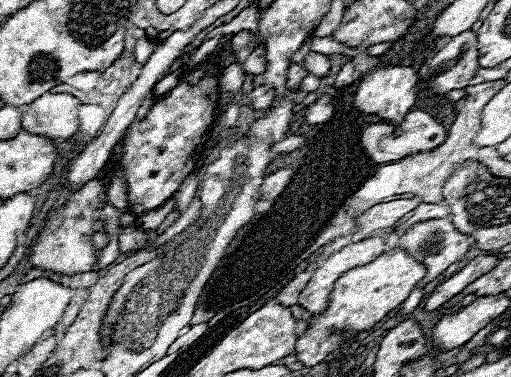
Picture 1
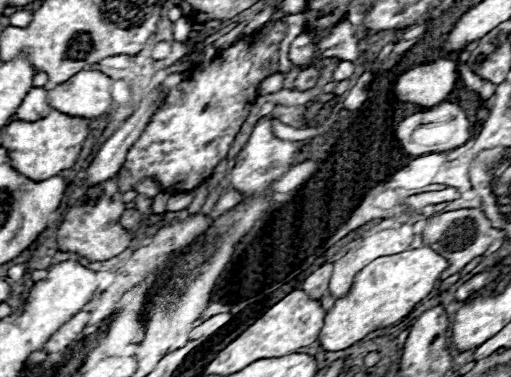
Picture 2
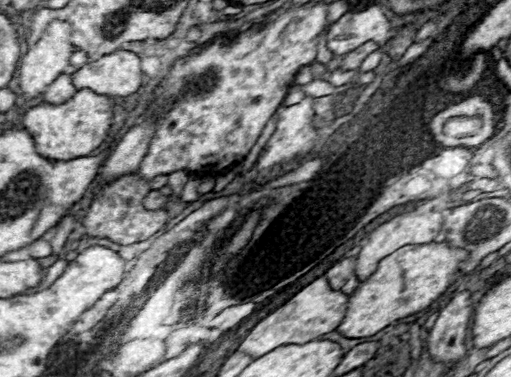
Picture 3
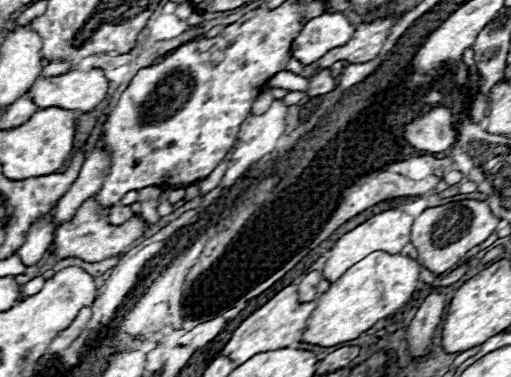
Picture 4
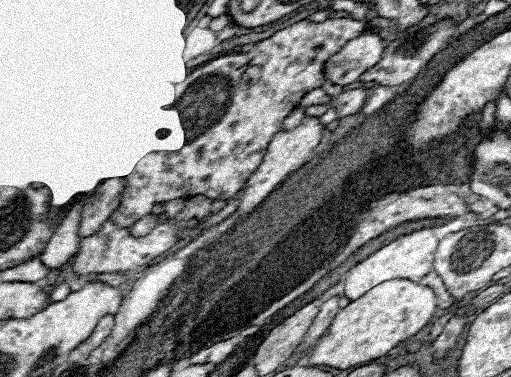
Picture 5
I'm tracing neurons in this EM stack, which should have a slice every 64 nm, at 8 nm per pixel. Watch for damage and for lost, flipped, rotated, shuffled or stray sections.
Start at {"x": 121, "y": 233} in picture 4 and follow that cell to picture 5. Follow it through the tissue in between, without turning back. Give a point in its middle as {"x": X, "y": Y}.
{"x": 113, "y": 250}

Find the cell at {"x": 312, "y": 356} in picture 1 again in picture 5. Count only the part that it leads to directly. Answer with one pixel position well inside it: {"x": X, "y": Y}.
{"x": 373, "y": 326}

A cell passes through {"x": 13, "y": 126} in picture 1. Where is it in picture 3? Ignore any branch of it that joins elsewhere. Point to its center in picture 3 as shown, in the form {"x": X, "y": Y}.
{"x": 62, "y": 89}

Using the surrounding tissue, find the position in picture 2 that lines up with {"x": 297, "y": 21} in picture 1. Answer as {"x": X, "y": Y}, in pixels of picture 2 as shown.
{"x": 336, "y": 11}

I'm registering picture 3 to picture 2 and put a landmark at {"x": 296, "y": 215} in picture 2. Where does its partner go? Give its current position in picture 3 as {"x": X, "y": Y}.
{"x": 325, "y": 204}

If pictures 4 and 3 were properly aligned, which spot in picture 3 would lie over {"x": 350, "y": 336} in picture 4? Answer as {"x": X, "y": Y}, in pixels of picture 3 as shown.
{"x": 376, "y": 327}

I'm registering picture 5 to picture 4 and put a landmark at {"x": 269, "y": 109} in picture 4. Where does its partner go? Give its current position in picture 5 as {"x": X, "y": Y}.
{"x": 300, "y": 130}

